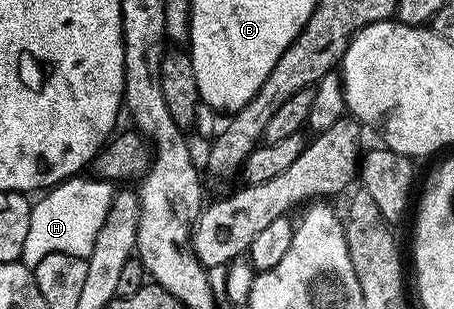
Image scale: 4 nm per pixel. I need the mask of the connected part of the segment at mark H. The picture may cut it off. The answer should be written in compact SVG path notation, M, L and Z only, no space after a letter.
M73 176L59 186L53 186L43 195L40 203L32 206L30 232L26 232L26 244L19 261L33 268L42 256L62 252L79 258L87 258L94 248L94 240L106 220L112 203L114 186L95 176Z

